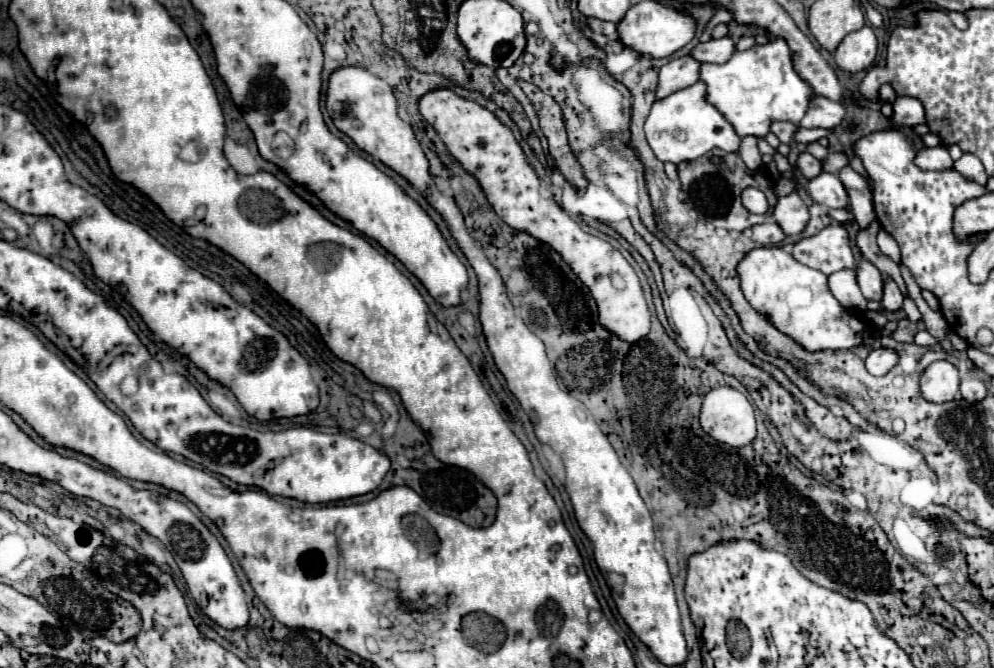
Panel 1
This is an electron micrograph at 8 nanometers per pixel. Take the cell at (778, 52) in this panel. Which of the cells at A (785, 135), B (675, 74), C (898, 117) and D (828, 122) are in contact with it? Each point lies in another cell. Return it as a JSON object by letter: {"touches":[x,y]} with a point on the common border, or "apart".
{"A":{"touches":[783,121]},"B":{"touches":[698,71]},"C":"apart","D":{"touches":[806,109]}}

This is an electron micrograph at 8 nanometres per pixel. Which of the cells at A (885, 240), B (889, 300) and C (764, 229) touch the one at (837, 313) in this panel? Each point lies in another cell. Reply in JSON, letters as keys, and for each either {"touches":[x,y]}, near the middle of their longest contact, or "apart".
{"A":"apart","B":"apart","C":{"touches":[767,245]}}

